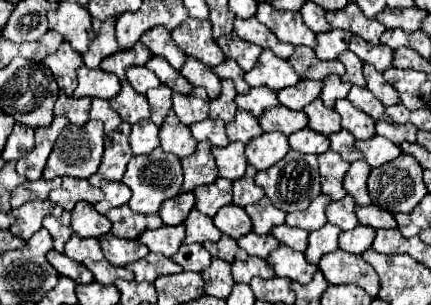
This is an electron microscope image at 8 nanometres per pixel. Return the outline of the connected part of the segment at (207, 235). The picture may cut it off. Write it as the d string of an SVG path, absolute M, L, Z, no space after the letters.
M196 207L190 211L184 225L186 225L186 241L184 243L206 243L206 241L216 243L222 237L222 233L214 227L212 217L200 213Z

